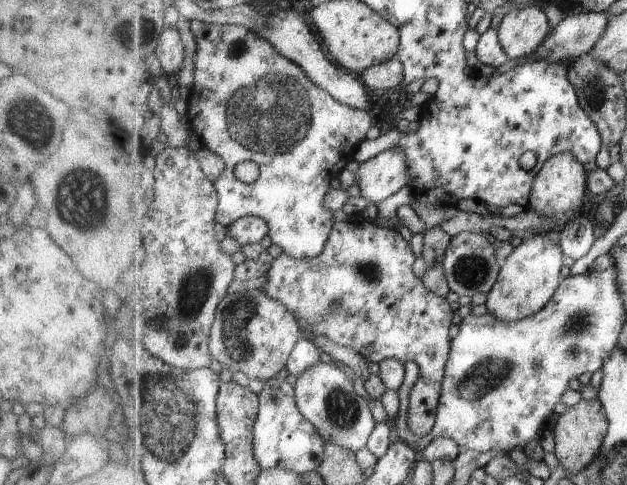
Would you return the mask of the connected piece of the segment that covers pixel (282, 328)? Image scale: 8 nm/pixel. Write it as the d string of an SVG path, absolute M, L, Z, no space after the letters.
M262 289L228 294L219 303L211 329L210 353L230 372L241 371L248 378L267 382L287 367L291 353L299 343L298 318L281 301L268 297Z

